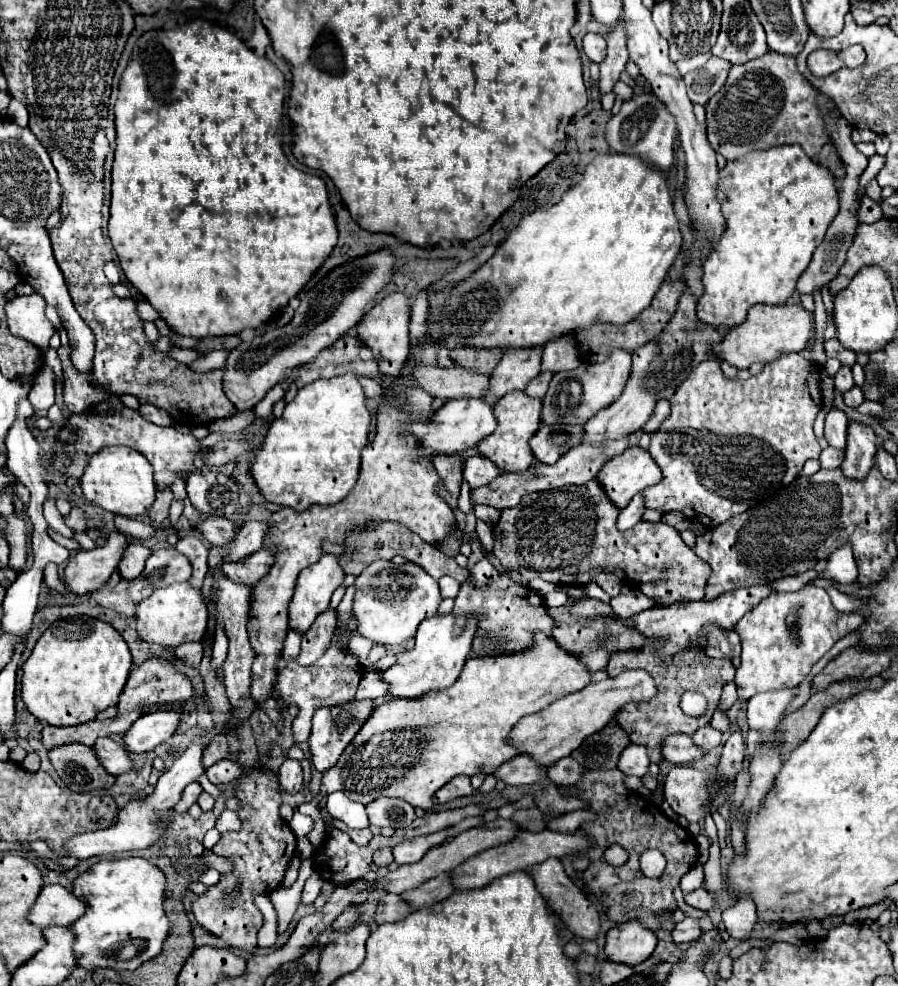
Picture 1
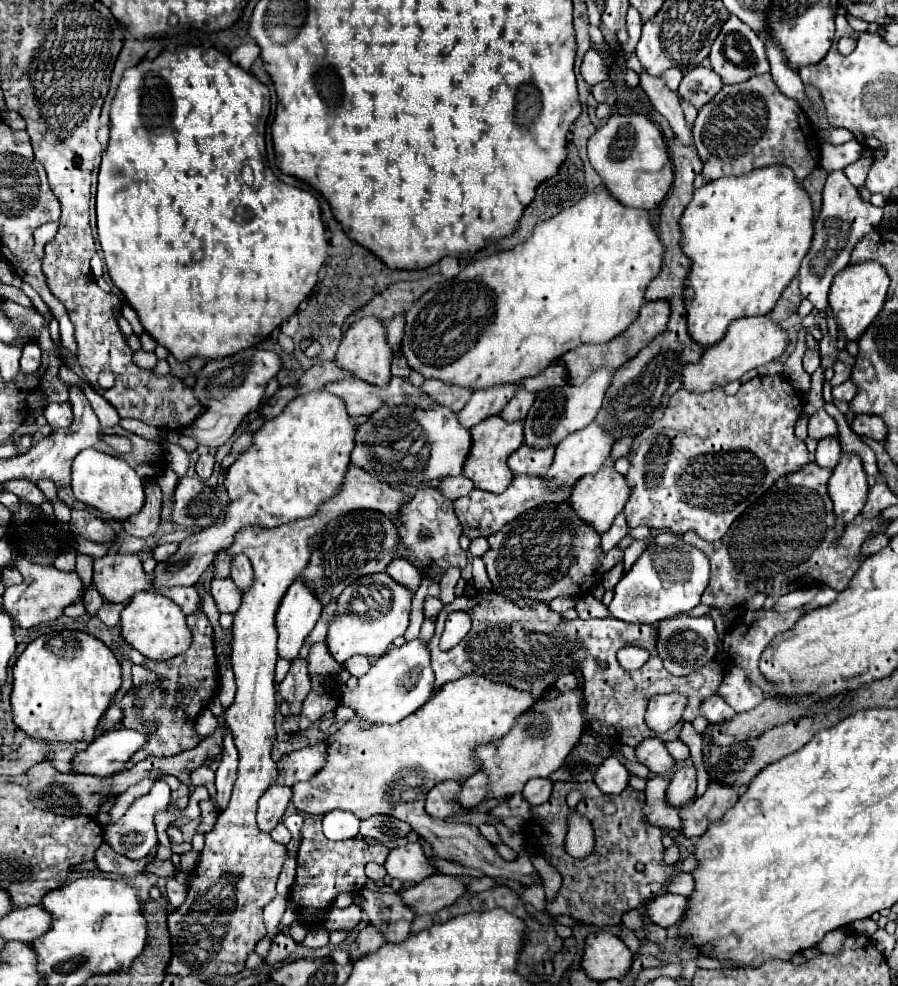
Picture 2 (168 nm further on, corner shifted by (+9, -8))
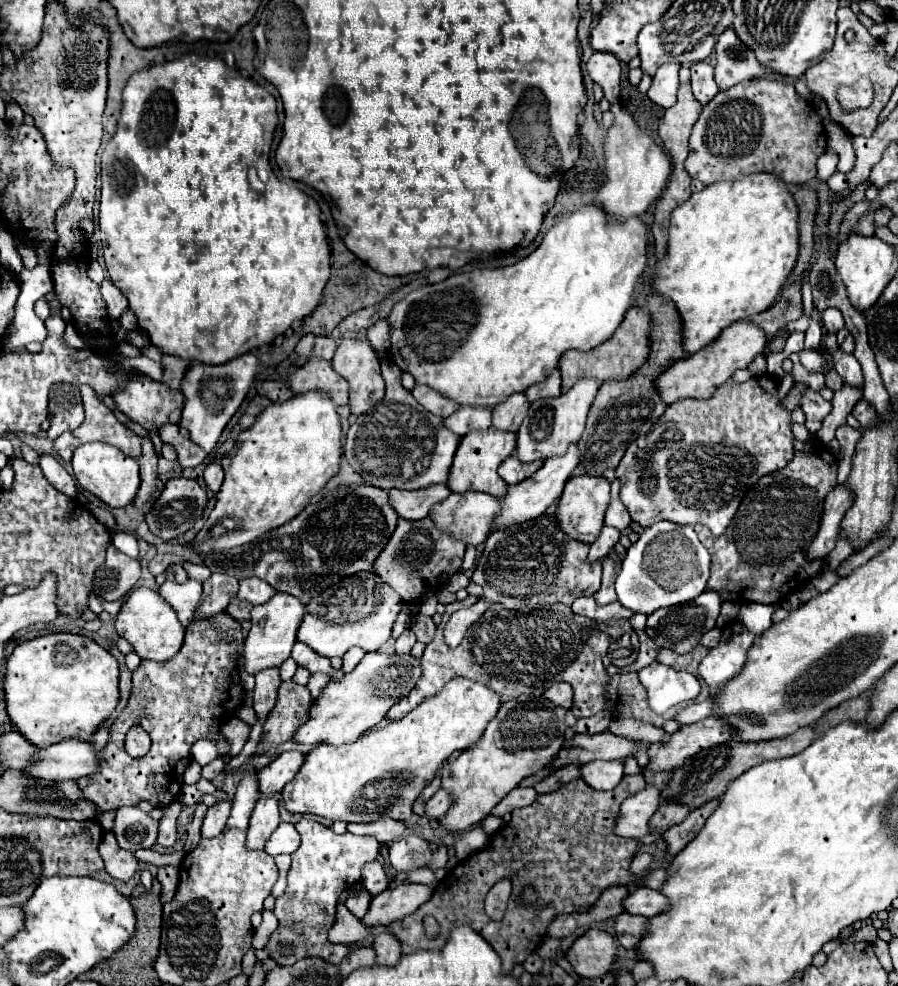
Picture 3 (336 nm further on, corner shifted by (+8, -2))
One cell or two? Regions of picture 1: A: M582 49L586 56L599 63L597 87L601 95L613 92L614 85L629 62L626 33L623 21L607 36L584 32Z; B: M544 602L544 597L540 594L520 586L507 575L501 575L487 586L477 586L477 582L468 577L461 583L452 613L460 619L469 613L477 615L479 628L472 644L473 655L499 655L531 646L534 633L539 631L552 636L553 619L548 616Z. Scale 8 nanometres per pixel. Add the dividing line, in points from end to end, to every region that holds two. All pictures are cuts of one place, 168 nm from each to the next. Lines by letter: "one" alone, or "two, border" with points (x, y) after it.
A: two, border (605, 36), (606, 54), (600, 63)
B: one

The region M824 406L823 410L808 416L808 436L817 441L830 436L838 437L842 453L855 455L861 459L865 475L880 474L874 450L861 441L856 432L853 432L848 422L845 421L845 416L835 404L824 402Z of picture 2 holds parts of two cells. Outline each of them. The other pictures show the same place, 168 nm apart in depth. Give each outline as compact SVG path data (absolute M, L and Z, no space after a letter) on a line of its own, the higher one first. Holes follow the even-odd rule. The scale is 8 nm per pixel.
M824 402L824 406L825 411L836 420L838 440L840 442L842 453L859 457L865 475L873 476L880 474L874 450L872 450L865 442L861 441L860 436L858 436L856 432L853 432L853 429L850 428L848 422L845 421L845 416L835 404Z
M823 410L811 414L809 417L809 434L810 438L819 441L821 438L828 438L830 436L838 437L838 427L836 420L830 416L829 413Z

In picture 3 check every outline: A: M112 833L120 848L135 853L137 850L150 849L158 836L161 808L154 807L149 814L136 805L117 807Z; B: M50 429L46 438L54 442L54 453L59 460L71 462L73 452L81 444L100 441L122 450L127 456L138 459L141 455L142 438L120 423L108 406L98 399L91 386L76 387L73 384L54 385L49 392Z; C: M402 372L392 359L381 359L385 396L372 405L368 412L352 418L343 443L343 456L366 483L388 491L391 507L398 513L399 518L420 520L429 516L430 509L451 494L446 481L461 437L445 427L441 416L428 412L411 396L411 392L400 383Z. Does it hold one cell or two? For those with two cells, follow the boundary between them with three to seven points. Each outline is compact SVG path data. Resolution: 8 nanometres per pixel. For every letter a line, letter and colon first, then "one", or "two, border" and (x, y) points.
A: one
B: two, border (79, 387), (84, 419), (75, 428), (62, 432), (52, 440)
C: two, border (445, 483), (430, 483), (427, 486), (414, 489), (392, 488), (388, 491)

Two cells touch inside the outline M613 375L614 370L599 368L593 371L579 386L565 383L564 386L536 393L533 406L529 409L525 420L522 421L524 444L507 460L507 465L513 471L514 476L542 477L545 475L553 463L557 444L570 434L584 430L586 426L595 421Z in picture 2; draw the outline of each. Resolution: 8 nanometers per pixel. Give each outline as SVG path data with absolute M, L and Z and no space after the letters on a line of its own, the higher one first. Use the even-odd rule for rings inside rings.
M599 368L593 371L579 386L564 386L536 393L533 406L529 409L523 424L524 444L530 449L557 447L570 434L584 430L592 424L603 404L605 391L614 375L614 370Z
M522 444L509 456L507 465L513 471L514 476L542 477L553 463L554 454L555 447L530 449L526 444Z

